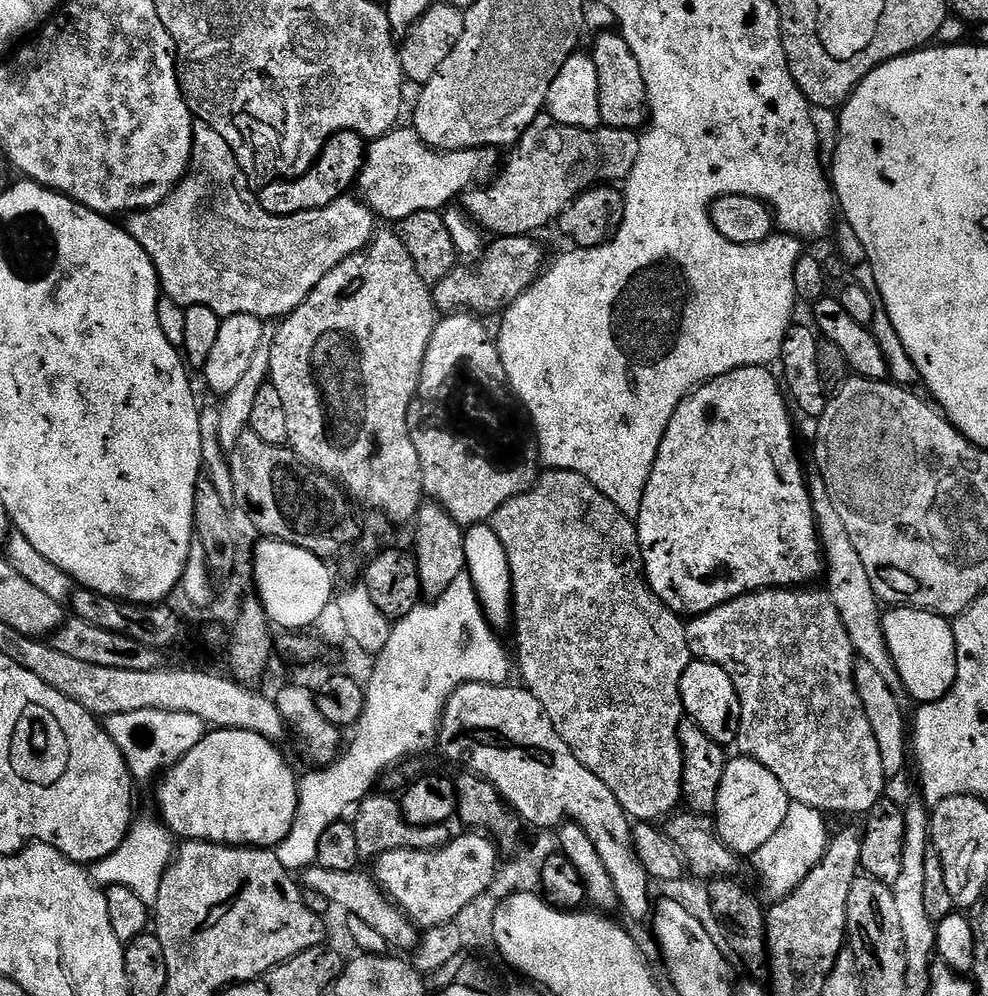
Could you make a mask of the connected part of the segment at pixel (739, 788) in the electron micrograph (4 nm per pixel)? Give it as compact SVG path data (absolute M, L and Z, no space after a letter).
M743 754L729 759L724 768L722 786L718 792L718 802L714 813L714 828L724 839L728 848L741 852L744 858L751 857L757 852L774 834L778 834L778 828L782 822L786 822L786 814L790 797L788 796L782 782L770 772L762 762L751 760Z

